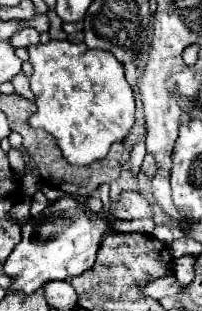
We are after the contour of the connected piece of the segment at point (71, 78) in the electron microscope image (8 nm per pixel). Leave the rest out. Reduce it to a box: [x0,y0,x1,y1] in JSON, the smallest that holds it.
[27,40,135,166]

